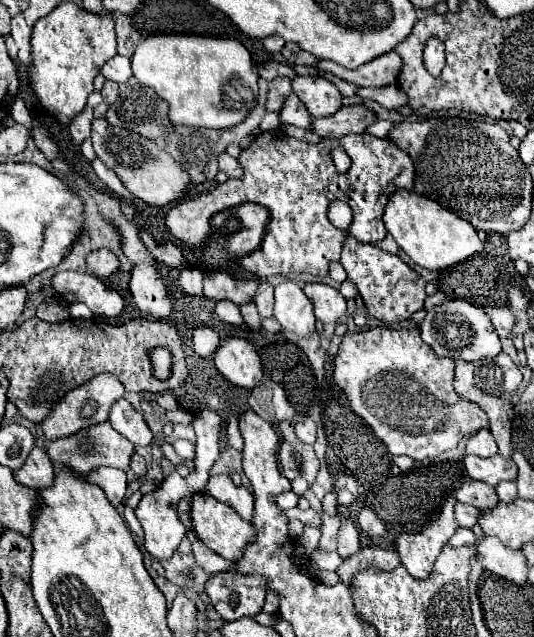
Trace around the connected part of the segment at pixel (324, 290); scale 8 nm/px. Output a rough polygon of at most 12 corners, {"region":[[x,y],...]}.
{"region":[[305,284],[303,292],[323,324],[335,324],[347,310],[339,290]]}

